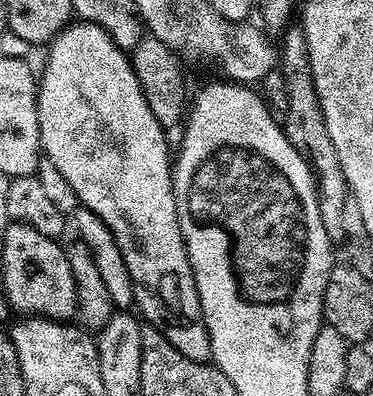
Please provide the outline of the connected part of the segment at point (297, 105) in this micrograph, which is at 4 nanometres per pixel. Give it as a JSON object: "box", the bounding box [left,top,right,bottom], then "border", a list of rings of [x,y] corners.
{"box":[278,25,351,243],"border":[[[291,25],[282,34],[281,40],[283,43],[279,45],[278,64],[283,75],[283,83],[287,83],[287,115],[283,128],[289,142],[300,151],[309,168],[313,170],[319,203],[319,219],[323,219],[323,231],[327,231],[330,242],[341,243],[345,240],[343,203],[350,200],[351,194],[347,179],[343,175],[343,167],[339,167],[339,155],[335,152],[335,143],[331,143],[331,134],[327,131],[327,119],[323,119],[319,91],[315,91],[306,35],[300,26]]]}

